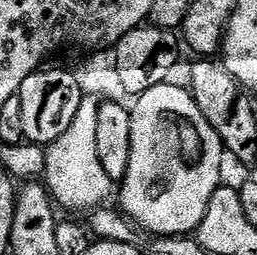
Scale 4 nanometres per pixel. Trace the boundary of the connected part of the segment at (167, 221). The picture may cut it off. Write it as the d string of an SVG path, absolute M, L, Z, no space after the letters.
M175 82L153 86L131 108L129 166L121 182L118 207L152 237L194 233L209 210L209 198L221 186L223 156L221 138L197 110L190 91L178 88Z

